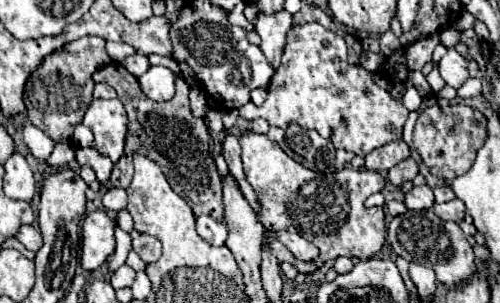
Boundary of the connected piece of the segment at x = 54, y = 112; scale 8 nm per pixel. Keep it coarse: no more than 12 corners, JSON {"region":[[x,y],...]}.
{"region":[[101,37],[47,55],[25,85],[31,123],[69,141],[109,61]]}

